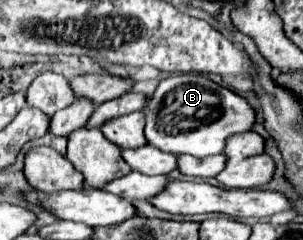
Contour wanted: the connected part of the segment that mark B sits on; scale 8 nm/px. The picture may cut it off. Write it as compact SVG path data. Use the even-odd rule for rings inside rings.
M176 74L160 82L156 88L154 96L150 98L146 106L146 142L154 148L160 148L162 152L172 152L172 154L190 154L196 158L220 154L224 150L224 142L232 134L248 132L250 126L254 124L254 110L248 106L244 98L234 94L232 90L204 78L202 74Z

